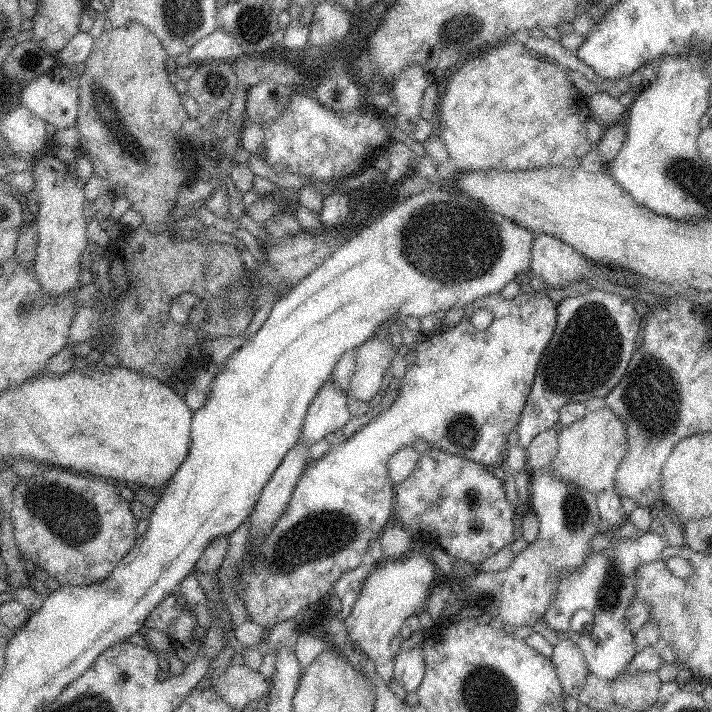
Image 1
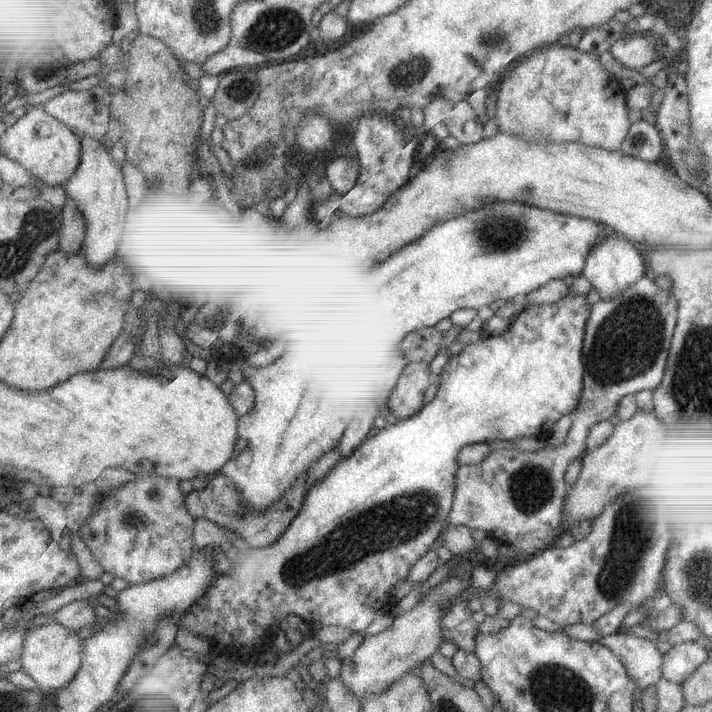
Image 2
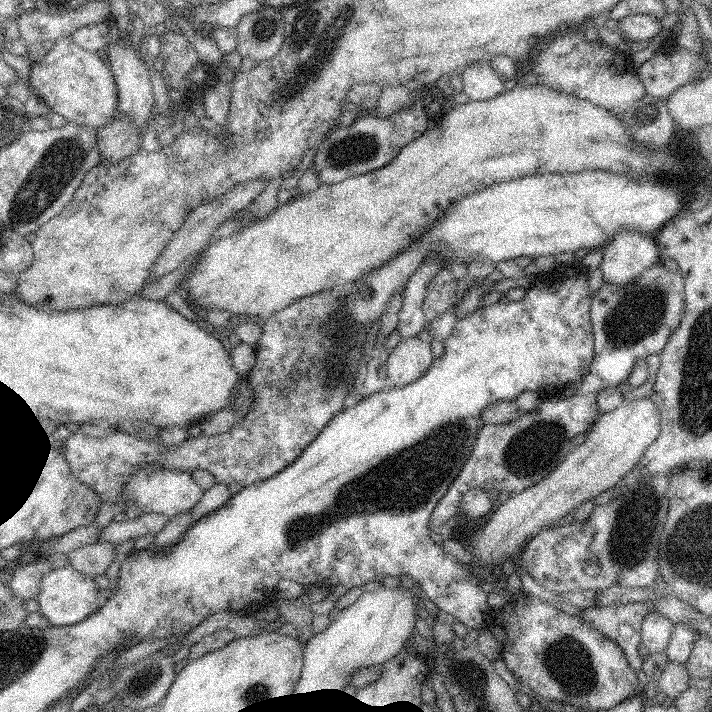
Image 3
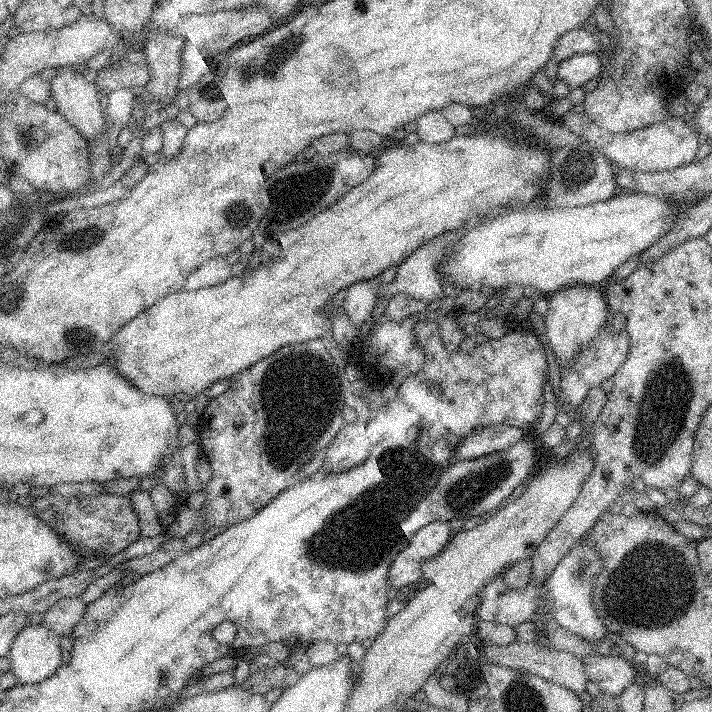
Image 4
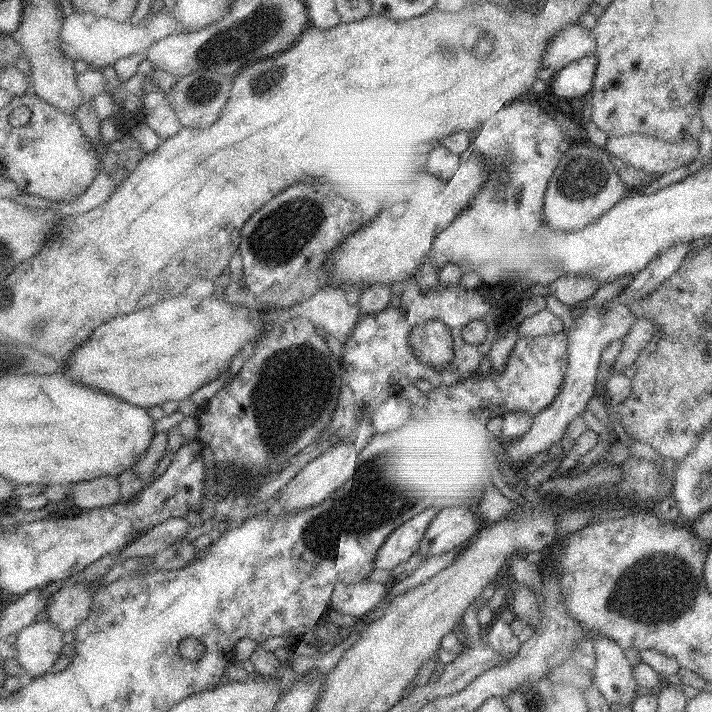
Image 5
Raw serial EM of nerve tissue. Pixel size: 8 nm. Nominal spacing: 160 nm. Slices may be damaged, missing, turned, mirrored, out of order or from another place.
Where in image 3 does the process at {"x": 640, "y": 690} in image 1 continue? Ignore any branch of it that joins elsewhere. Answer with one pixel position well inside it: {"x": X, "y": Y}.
{"x": 708, "y": 661}

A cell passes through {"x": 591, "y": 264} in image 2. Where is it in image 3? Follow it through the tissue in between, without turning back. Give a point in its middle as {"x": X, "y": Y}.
{"x": 628, "y": 254}

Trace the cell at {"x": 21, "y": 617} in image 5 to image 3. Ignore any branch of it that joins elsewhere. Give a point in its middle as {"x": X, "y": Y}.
{"x": 27, "y": 581}

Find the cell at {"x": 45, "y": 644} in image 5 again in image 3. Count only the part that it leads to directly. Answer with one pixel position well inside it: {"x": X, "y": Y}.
{"x": 68, "y": 598}

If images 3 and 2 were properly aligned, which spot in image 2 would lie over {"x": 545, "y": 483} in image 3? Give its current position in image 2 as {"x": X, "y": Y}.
{"x": 545, "y": 520}

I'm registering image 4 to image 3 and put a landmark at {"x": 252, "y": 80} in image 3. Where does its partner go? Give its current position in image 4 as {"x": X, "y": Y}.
{"x": 206, "y": 141}

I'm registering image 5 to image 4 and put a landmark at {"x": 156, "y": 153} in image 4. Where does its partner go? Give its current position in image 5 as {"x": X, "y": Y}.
{"x": 146, "y": 155}

